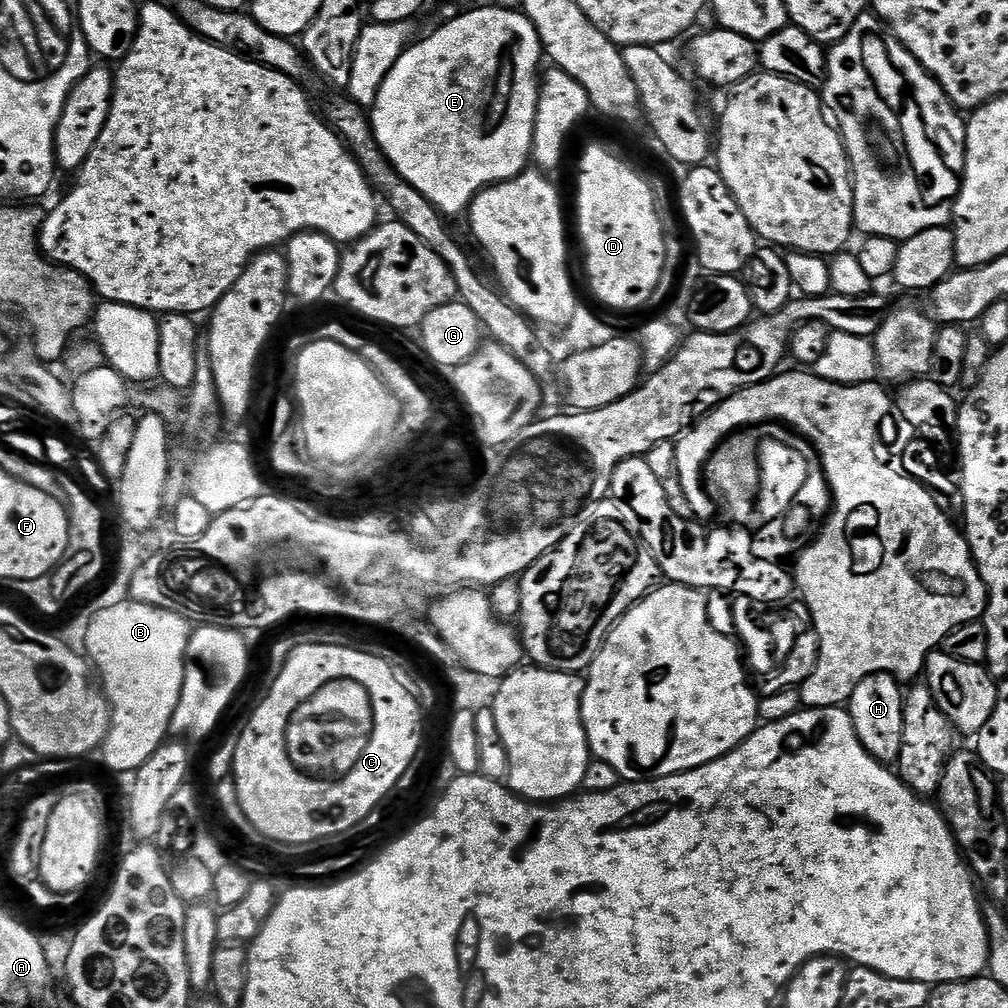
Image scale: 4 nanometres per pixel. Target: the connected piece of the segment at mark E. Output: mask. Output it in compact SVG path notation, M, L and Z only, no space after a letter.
M472 8L469 12L464 10L453 20L443 21L440 24L441 28L437 32L430 33L425 40L417 39L415 43L404 49L398 62L394 62L394 66L388 69L386 78L378 90L378 98L370 110L372 133L375 134L378 146L383 150L385 158L396 167L398 175L406 182L410 182L410 186L414 186L418 194L425 196L445 218L463 217L468 207L472 205L472 199L483 188L491 188L493 184L513 180L529 167L533 159L532 139L542 79L542 67L540 68L542 49L538 30L534 30L534 26L524 16L523 11L513 8Z

